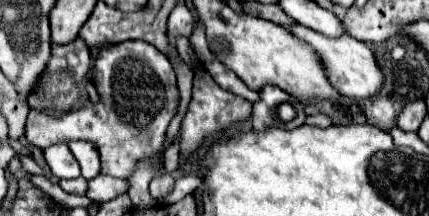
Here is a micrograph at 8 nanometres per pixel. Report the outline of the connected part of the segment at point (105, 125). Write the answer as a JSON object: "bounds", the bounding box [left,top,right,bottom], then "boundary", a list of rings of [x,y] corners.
{"bounds":[25,40,179,180],"boundary":[[[143,40],[107,44],[95,58],[91,78],[99,92],[101,106],[83,106],[61,118],[31,110],[25,128],[27,142],[45,150],[59,142],[87,140],[99,152],[101,174],[123,180],[129,180],[143,160],[161,164],[157,158],[163,154],[165,130],[179,106],[177,80],[167,56]]]}

